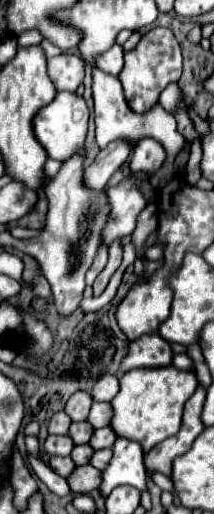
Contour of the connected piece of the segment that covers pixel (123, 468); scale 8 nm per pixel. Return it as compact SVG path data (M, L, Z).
M117 438L111 450L113 458L109 466L101 472L99 494L107 498L109 492L121 484L129 484L139 490L148 490L146 469L143 466L143 450L139 448L139 444L125 438Z

